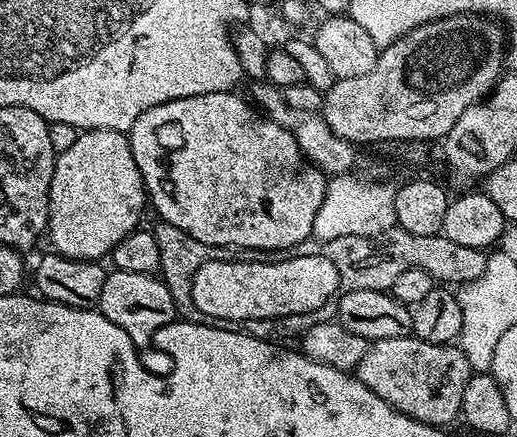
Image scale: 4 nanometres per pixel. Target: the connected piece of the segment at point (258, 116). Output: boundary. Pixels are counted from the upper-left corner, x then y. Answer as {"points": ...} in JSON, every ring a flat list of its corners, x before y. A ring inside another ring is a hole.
{"points":[[224,90,223,92,207,92,199,96,187,96,179,100,171,100,167,104,159,104,155,108,147,108,143,112,143,116,139,116,133,127,127,131,131,152,135,156,135,164,139,164,139,172,145,181,148,201,151,203,152,209,154,206,161,213,160,221,175,224,175,228,183,228,183,232,187,236,193,236,195,240,201,241,210,248,235,245,243,251,257,249,264,252,270,252,270,250,289,252,292,251,295,244,306,241,313,233,315,212,319,212,325,199,327,175,305,156,290,130,283,128,278,122,274,122,272,118,262,113,260,109,254,108,248,101,246,102,237,95,237,92]]}

